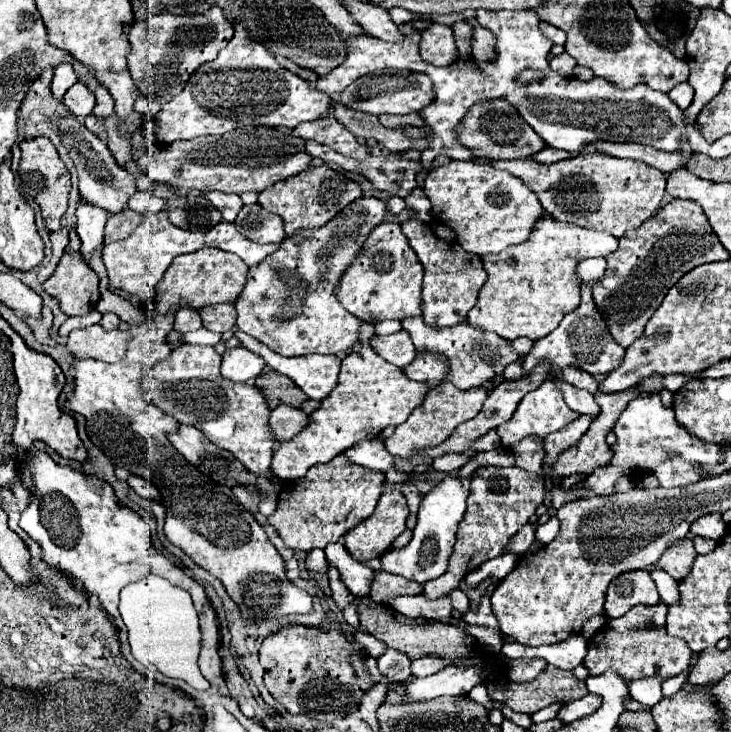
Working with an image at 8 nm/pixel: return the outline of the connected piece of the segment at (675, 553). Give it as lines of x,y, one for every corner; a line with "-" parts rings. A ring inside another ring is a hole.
684,538
678,546
670,546
670,550
666,550
666,554
662,554
662,558
658,560
658,564
654,566
662,566
672,578
682,580
686,578
686,574
690,574
690,566
696,558
692,540

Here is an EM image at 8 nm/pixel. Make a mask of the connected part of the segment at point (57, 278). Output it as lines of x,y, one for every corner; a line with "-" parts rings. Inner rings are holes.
74,228
70,230
70,242
62,260
42,288
58,300
60,310
66,316
82,316
94,310
100,298
98,276
90,270
90,266
86,266
86,262
82,262
82,256
78,254
78,234

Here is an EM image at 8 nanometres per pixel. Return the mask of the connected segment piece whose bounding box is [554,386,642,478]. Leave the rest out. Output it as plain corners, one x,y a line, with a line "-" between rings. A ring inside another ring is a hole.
634,386
634,388
630,388
630,390
626,390
626,392
618,392
618,394
602,394
602,392
596,392
594,396
596,396
596,402
602,404
602,412
600,412
600,416
590,424
588,432
578,440
578,444
572,446
570,450
566,450
566,452
558,458
558,462
554,464
554,476
566,478
566,476
570,476
570,474
574,474
574,472
586,472
586,474
590,474
594,468
604,466
606,462
610,462
610,446
606,444
606,434
614,428
618,416
624,412
624,408
628,406
628,402
634,400
634,398
638,398
640,392
642,392
642,386

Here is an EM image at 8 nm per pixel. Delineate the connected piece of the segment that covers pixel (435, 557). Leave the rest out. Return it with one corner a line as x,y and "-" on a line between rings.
448,476
432,492
428,492
422,498
422,506
418,512
418,524
414,528
412,540
402,548
392,548
390,552
384,552
380,556
382,570
390,574
400,574
406,580
414,580
420,584
442,576
448,568
448,560
452,556
454,542
456,542
456,530
464,516
468,486
470,486
470,476
468,478

